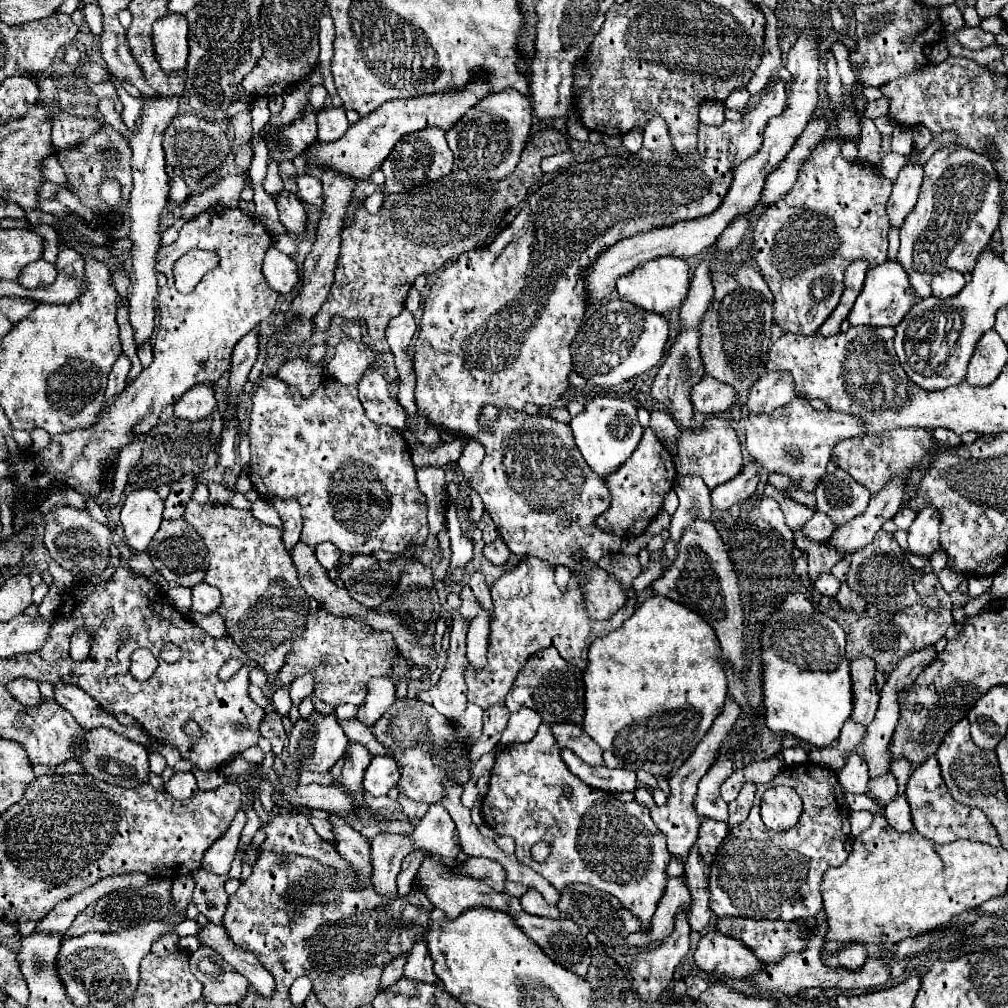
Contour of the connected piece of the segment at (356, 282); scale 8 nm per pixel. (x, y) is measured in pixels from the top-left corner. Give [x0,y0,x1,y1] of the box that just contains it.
[314,132,568,340]

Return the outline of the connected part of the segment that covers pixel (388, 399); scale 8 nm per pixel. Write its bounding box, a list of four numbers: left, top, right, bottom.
[360,368,406,430]

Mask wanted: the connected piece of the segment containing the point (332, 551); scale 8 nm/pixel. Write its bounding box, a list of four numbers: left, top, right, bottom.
[314,542,342,570]

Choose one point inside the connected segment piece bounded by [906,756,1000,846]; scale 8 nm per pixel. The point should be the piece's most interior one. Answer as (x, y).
(936, 815)

